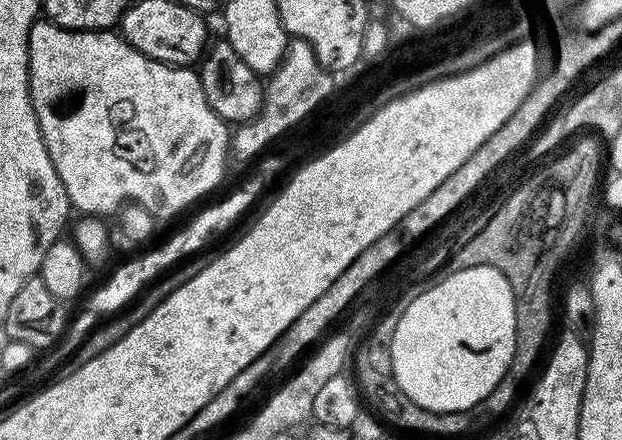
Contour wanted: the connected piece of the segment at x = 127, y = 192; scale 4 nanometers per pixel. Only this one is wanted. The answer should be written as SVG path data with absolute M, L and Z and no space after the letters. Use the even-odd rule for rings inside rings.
M37 21L30 29L30 41L28 42L28 84L30 85L30 97L32 104L36 110L36 116L40 118L40 132L44 138L46 149L50 153L50 161L54 161L54 169L58 169L58 177L62 177L62 185L66 189L66 197L69 204L73 208L76 207L88 217L105 217L104 215L115 216L120 208L126 203L137 203L146 209L150 209L150 213L155 215L157 220L164 221L164 219L172 219L179 211L187 209L191 203L199 201L203 195L208 195L220 182L224 179L224 170L228 167L228 159L230 160L230 127L223 119L218 117L218 113L214 113L214 109L210 109L210 105L206 101L206 93L202 93L202 85L200 84L200 76L191 66L174 67L170 63L159 63L150 57L146 57L142 53L138 53L138 49L134 49L126 40L124 36L117 33L115 30L109 29L106 31L71 31L65 27L60 27L56 23L49 23L47 21Z

